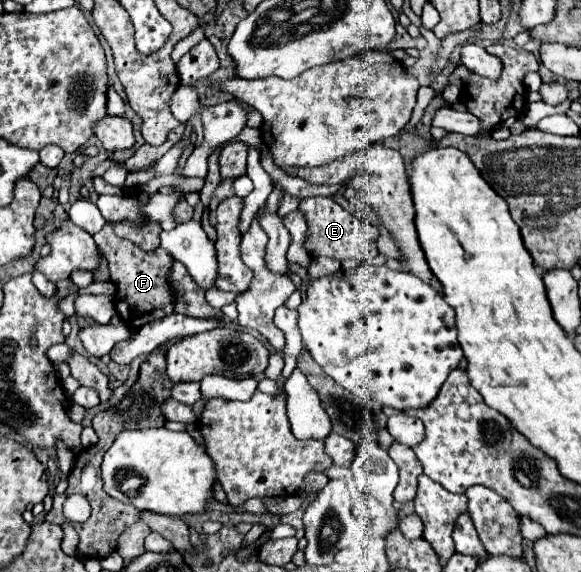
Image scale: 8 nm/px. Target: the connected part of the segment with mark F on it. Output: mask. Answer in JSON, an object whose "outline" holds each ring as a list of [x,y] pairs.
{"outline":[[[104,225],[94,239],[102,251],[102,257],[108,261],[110,279],[116,285],[116,311],[128,327],[138,329],[174,313],[172,301],[176,301],[176,295],[172,295],[172,281],[168,281],[174,261],[170,253],[166,253],[162,247],[154,251],[142,251],[132,241],[118,237],[110,225]]]}

